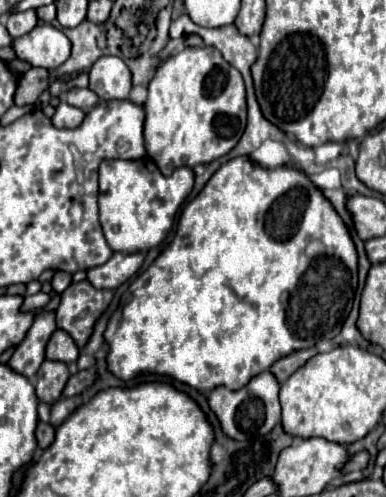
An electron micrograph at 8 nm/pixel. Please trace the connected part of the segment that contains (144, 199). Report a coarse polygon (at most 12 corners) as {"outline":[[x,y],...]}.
{"outline":[[147,156],[99,166],[111,250],[145,254],[173,228],[193,170]]}

